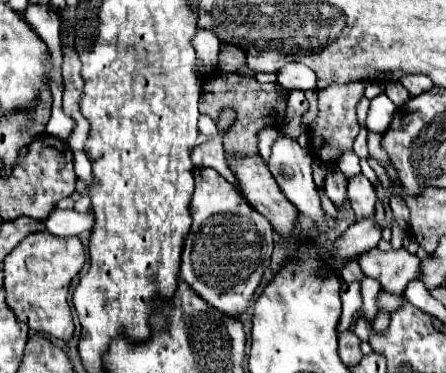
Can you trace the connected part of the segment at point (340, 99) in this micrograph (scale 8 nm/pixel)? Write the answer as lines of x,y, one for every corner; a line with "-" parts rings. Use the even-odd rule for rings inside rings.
348,82
348,84
330,84
324,90
318,90
318,118
310,124
310,152
316,160
326,166
336,164
344,150
352,148
360,126
356,120
356,106
364,98
364,82

